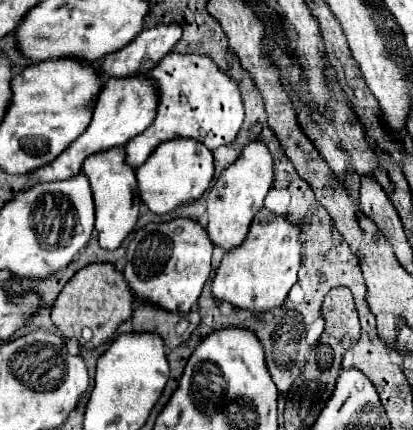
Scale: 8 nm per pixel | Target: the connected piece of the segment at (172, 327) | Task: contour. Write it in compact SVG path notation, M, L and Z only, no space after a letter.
M137 302L137 308L133 310L133 332L155 332L163 338L167 348L177 348L185 340L189 340L191 332L199 326L199 314L171 314L159 308L153 308L145 302Z

